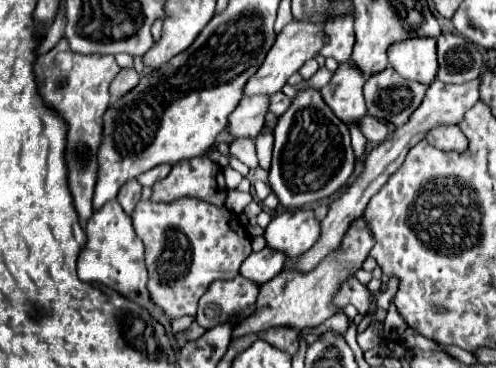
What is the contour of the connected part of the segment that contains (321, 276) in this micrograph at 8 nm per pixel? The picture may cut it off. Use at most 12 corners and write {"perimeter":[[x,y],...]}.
{"perimeter":[[351,222],[311,272],[283,270],[261,286],[257,312],[233,338],[273,326],[319,326],[333,296],[373,248],[369,222]]}

